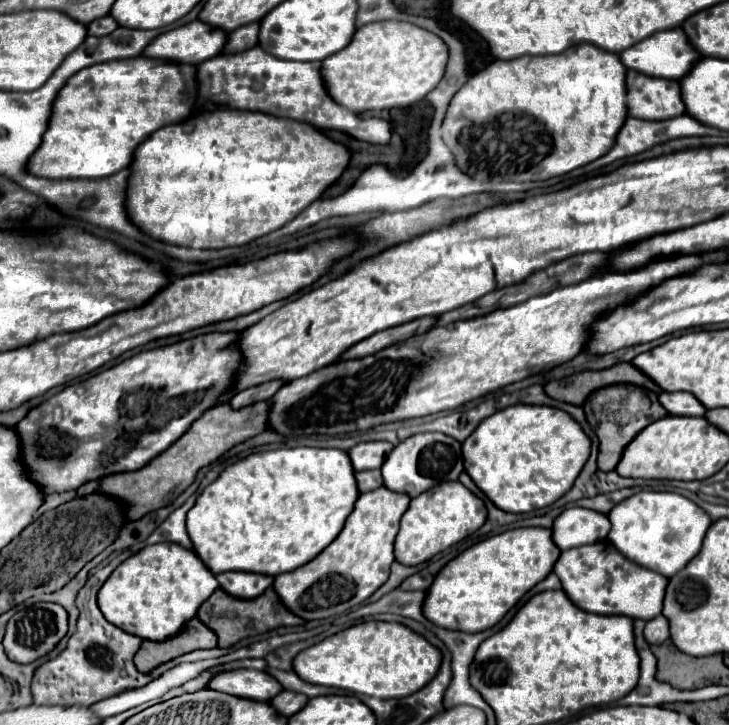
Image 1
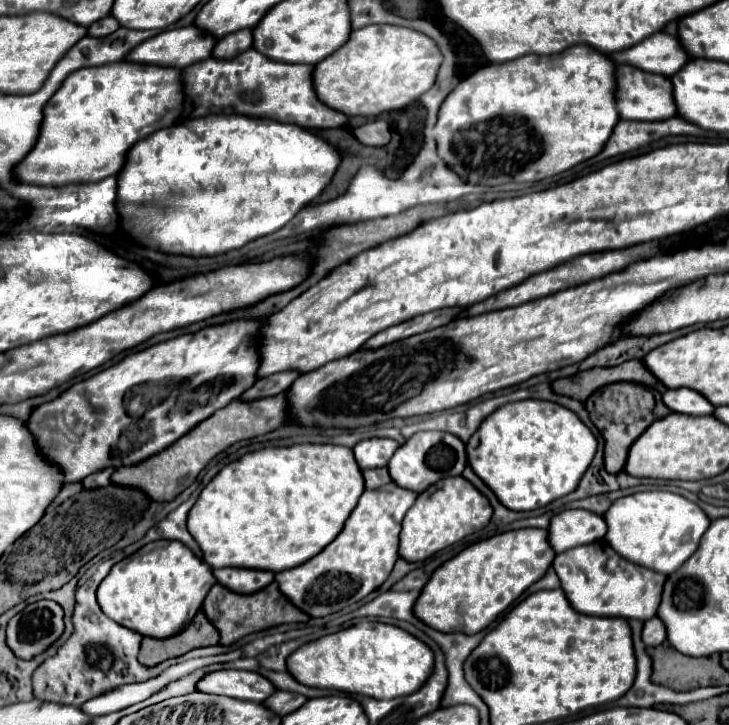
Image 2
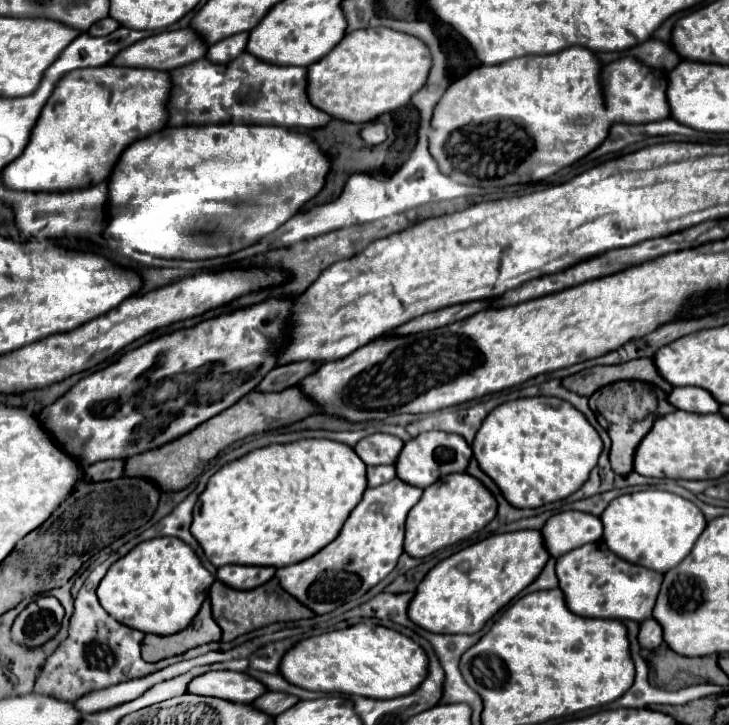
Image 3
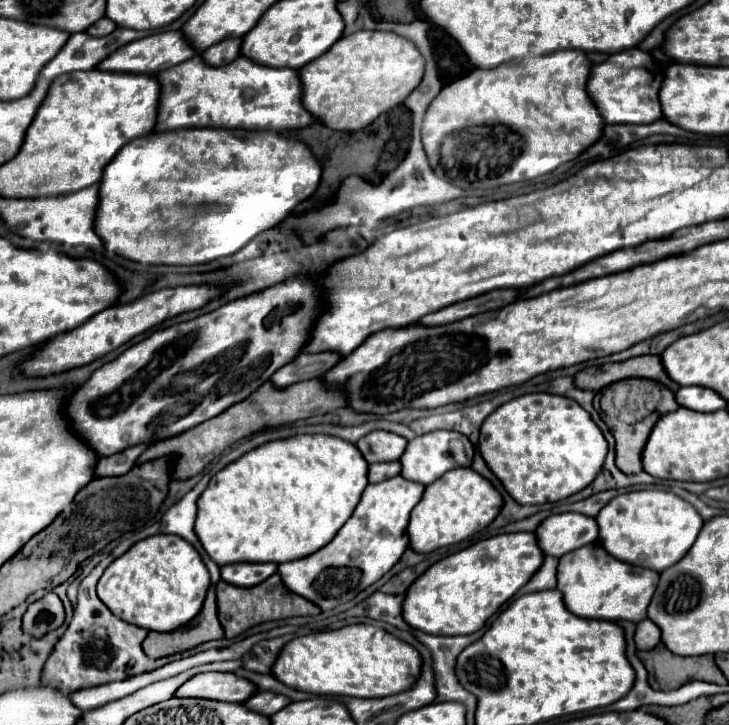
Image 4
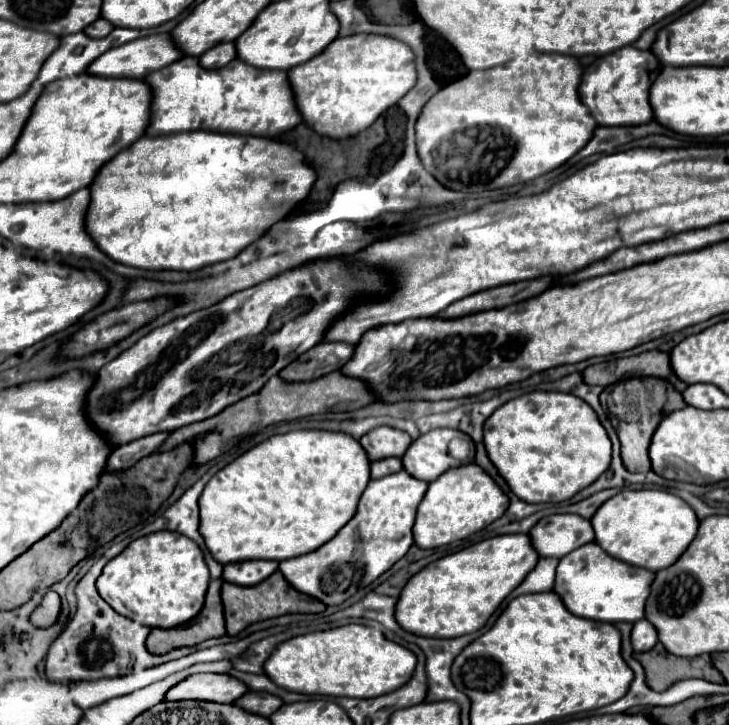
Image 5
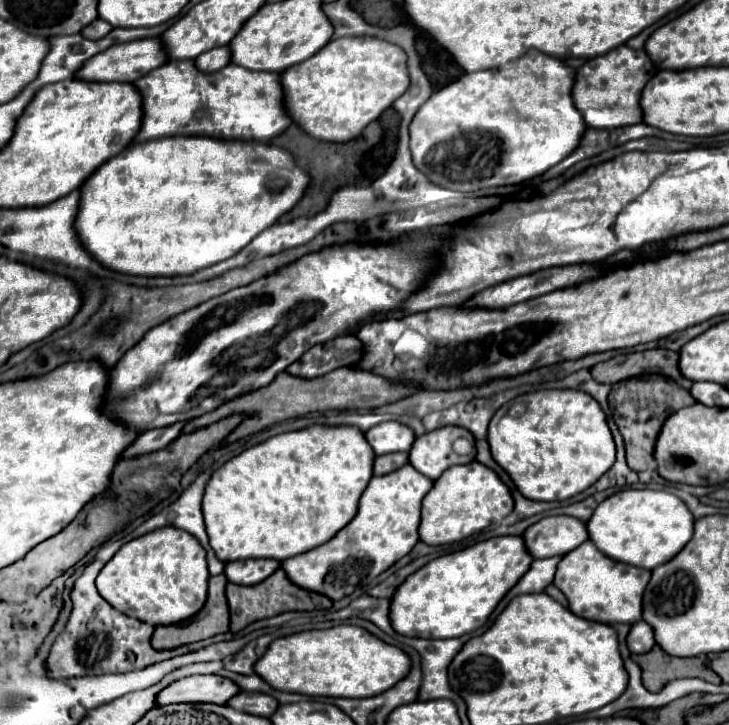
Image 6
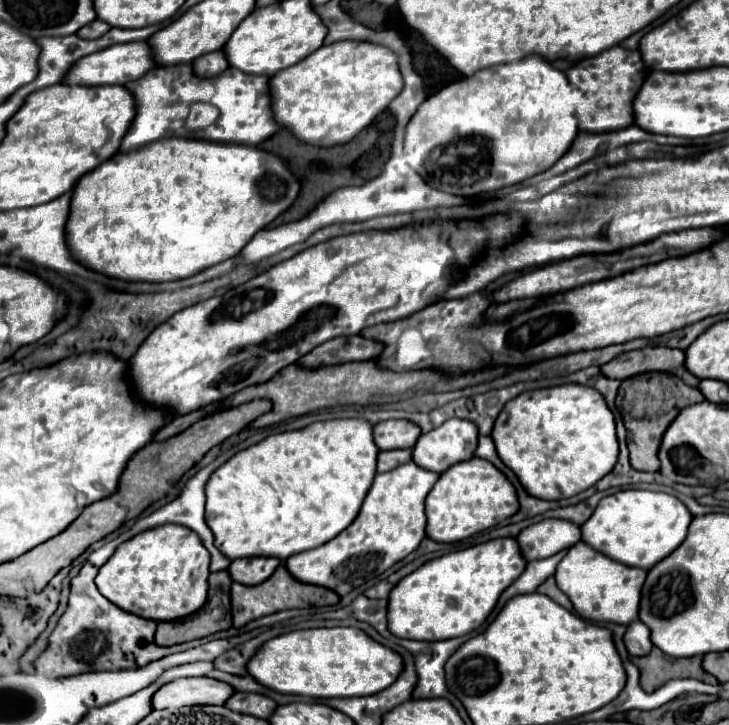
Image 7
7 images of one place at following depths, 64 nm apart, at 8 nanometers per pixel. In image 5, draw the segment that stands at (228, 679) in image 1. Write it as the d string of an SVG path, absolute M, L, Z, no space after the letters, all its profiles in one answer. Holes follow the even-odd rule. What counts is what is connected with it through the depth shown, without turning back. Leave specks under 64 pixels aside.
M196 674L168 690L166 700L208 700L236 702L248 692L248 686L230 674Z

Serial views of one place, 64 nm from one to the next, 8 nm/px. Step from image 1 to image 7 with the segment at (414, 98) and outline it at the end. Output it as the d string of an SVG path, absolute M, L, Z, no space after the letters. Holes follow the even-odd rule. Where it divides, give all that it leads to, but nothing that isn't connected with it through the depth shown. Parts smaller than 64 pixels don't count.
M344 40L318 48L304 62L284 68L270 80L274 118L298 140L314 146L350 142L402 92L398 54L374 42Z

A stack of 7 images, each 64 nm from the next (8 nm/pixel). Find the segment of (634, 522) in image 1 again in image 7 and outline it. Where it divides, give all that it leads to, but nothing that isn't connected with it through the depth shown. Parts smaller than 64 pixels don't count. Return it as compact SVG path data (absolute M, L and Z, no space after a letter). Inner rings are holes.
M620 490L598 502L594 514L582 524L582 540L612 560L650 570L684 542L690 522L692 514L676 496L652 490Z

